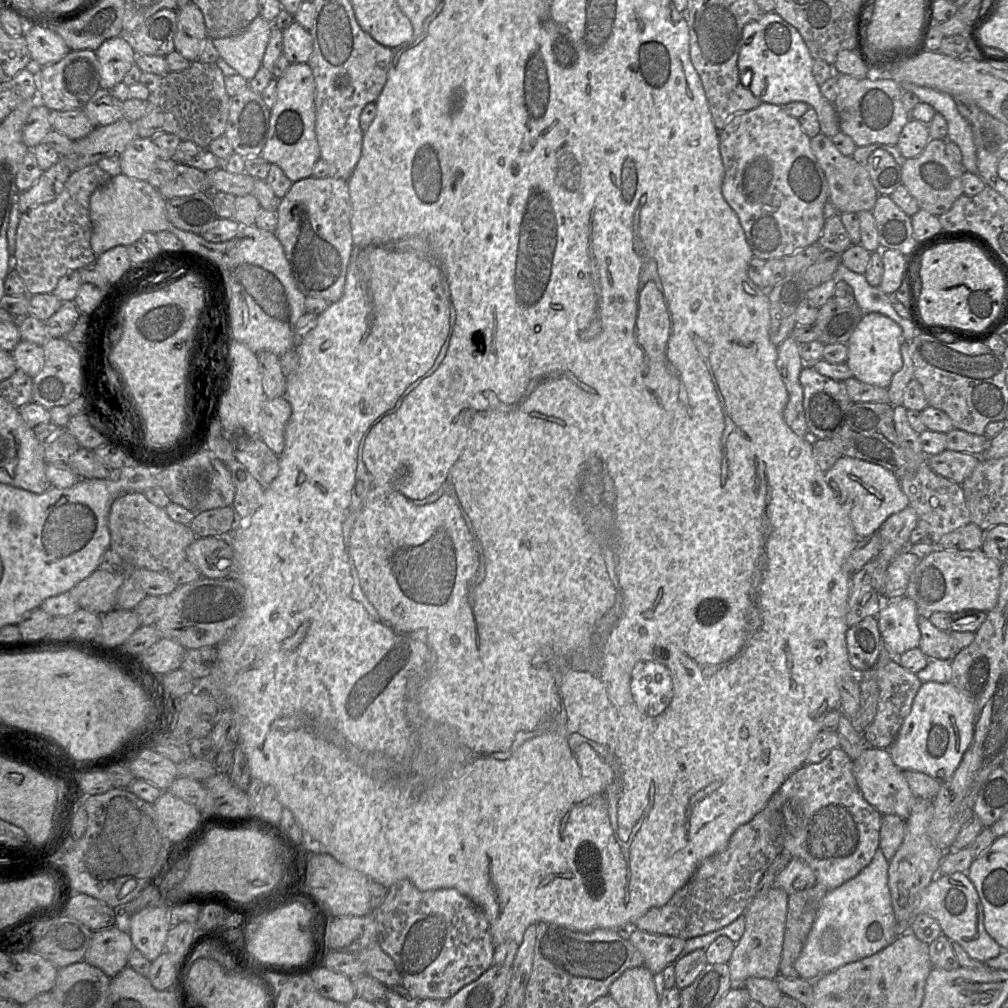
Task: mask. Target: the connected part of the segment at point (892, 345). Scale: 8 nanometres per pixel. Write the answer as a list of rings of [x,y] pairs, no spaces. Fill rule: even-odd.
[[[878,312],[865,314],[847,344],[846,364],[853,377],[861,382],[881,388],[888,388],[892,377],[903,365],[901,345],[904,343],[901,327],[889,317]]]

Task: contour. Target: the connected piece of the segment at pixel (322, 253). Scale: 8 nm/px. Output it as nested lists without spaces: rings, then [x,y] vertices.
[[[313,176],[292,183],[280,200],[274,234],[284,247],[296,287],[305,297],[320,297],[330,304],[344,292],[353,238],[352,205],[348,180]]]

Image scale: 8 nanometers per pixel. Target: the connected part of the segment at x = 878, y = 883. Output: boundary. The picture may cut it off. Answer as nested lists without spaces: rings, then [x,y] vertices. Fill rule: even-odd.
[[[879,847],[872,861],[856,876],[823,897],[816,919],[794,963],[798,977],[814,982],[820,976],[847,963],[871,956],[897,937],[897,920],[888,886],[889,861]]]

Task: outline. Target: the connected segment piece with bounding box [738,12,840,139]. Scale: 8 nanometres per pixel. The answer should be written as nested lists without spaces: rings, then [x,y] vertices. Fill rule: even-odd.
[[[775,12],[764,13],[764,15],[759,20],[749,22],[748,24],[745,25],[743,29],[742,46],[740,48],[740,53],[738,56],[739,76],[741,77],[741,79],[748,77],[749,80],[751,80],[750,86],[748,88],[753,93],[753,95],[756,98],[758,98],[760,101],[762,101],[762,103],[769,103],[769,104],[779,105],[779,106],[784,106],[790,102],[807,103],[811,108],[815,109],[815,111],[817,112],[818,121],[820,124],[820,132],[831,139],[833,136],[835,136],[837,133],[840,132],[839,119],[838,119],[833,103],[828,101],[820,92],[820,86],[818,85],[818,83],[816,82],[812,74],[813,61],[814,59],[812,58],[810,51],[804,39],[802,38],[801,34],[799,33],[799,31],[795,27],[793,27],[791,24],[786,22],[782,17],[780,17]]]

